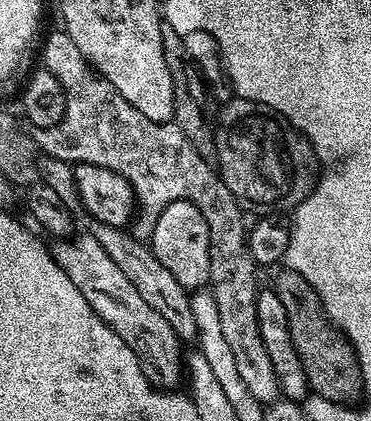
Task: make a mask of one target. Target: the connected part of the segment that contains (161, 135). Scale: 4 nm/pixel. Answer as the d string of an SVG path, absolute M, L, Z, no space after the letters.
M64 31L53 33L45 41L45 46L41 49L40 64L47 70L51 71L51 75L55 75L55 79L59 79L59 83L65 92L65 110L61 121L54 125L52 129L42 132L39 137L39 145L48 156L57 157L59 160L68 161L70 163L91 163L99 167L107 167L111 171L115 171L119 176L127 178L129 181L137 181L137 185L145 185L145 189L149 189L149 201L167 201L169 197L178 197L180 201L192 201L195 207L199 207L199 211L203 215L203 219L209 228L209 250L211 251L211 267L209 268L209 285L215 299L215 307L219 307L219 320L223 322L223 339L227 339L227 343L231 346L231 355L235 355L235 363L239 367L239 375L243 375L243 383L247 383L247 387L251 391L251 395L255 395L258 399L264 398L264 385L272 386L273 368L271 367L271 359L267 359L267 347L263 347L261 336L259 335L259 323L257 322L257 294L259 292L259 284L257 285L258 266L253 264L249 247L247 244L247 221L241 218L243 212L242 206L235 199L235 195L231 195L231 191L227 191L227 187L221 182L221 178L214 166L208 161L204 161L199 154L197 148L185 137L185 132L179 128L176 123L166 123L163 121L152 121L147 119L147 115L143 115L139 111L135 111L135 107L131 107L127 103L127 99L123 99L123 95L119 95L119 91L115 91L115 87L107 78L102 77L88 61L83 59L83 55L79 51L79 47L75 47L75 43L71 43L71 39Z

